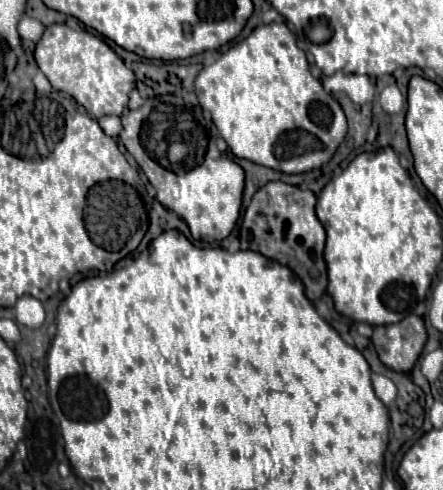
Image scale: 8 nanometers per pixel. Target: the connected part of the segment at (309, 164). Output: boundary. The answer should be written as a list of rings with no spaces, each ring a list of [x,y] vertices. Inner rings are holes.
[[[262,24],[254,32],[227,50],[206,51],[202,72],[194,82],[194,94],[204,110],[210,112],[220,136],[226,140],[234,156],[254,164],[284,172],[302,174],[324,166],[346,136],[346,116],[340,104],[324,94],[320,80],[310,74],[306,54],[296,46],[286,24]]]

